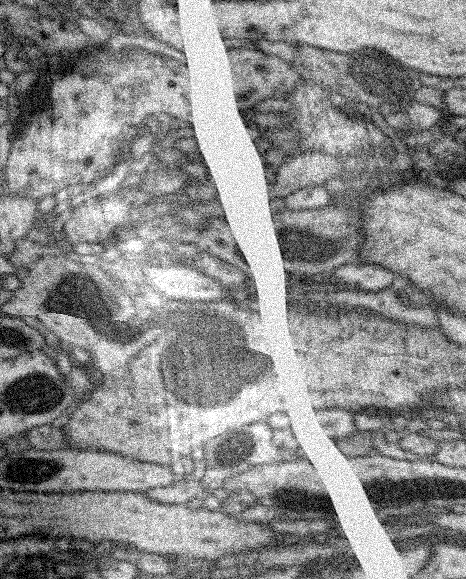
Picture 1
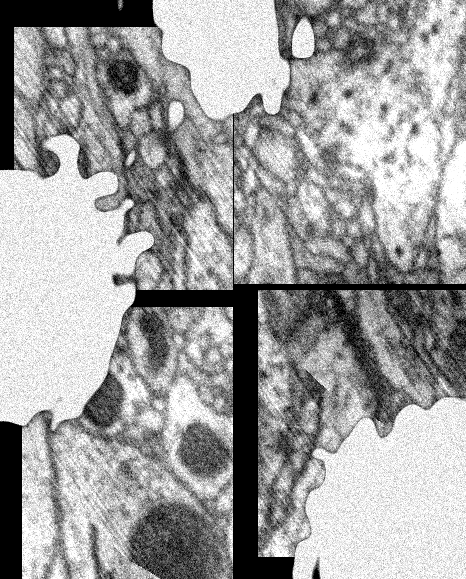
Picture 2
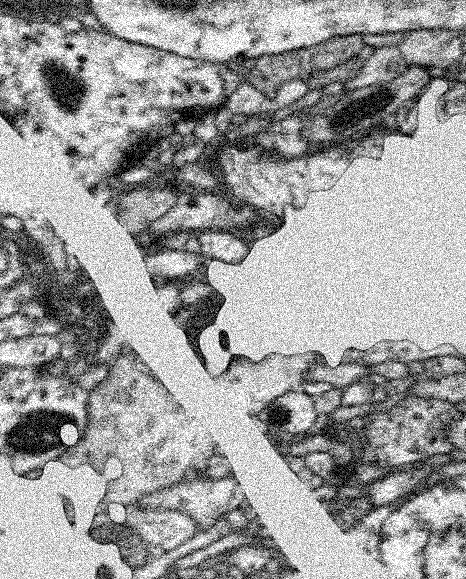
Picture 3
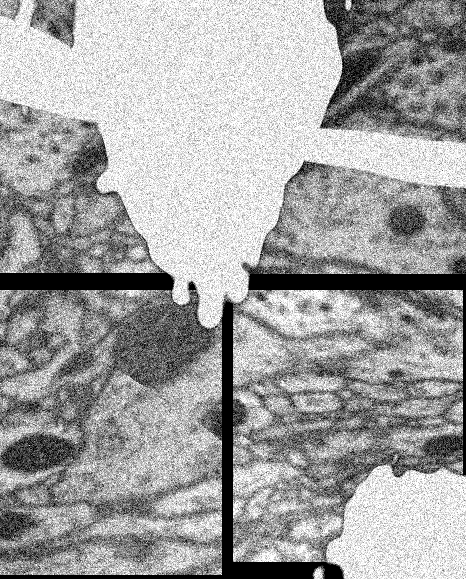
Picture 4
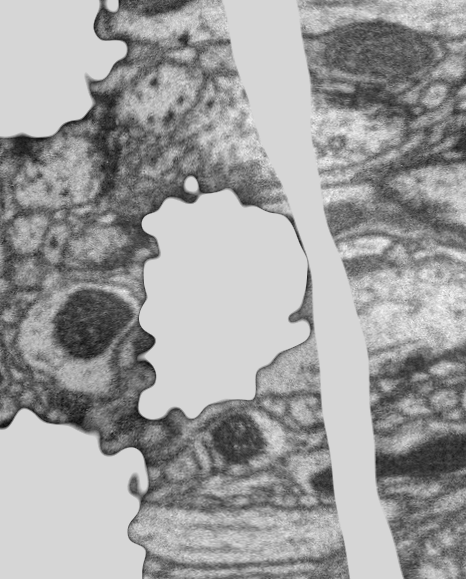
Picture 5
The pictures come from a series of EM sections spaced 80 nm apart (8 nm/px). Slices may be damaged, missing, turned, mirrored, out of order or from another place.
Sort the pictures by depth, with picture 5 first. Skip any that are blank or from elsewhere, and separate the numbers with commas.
5, 1, 2, 4, 3

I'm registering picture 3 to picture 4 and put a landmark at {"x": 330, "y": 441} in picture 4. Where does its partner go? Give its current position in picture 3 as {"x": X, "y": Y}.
{"x": 369, "y": 438}

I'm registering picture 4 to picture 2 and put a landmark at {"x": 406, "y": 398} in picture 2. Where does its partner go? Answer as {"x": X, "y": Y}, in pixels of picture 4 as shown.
{"x": 374, "y": 82}

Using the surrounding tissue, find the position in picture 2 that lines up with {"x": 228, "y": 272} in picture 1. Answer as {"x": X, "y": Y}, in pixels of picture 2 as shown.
{"x": 240, "y": 272}

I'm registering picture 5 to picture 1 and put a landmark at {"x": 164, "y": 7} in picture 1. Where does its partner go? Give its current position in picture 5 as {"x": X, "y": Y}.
{"x": 124, "y": 17}

